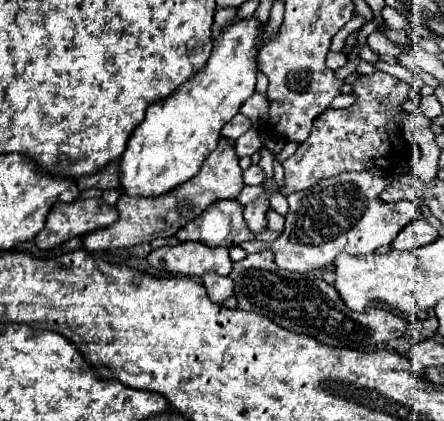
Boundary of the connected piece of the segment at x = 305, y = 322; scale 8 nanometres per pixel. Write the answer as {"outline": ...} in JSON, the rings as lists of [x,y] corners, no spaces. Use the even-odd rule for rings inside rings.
{"outline":[[[270,250],[248,254],[244,260],[236,262],[230,272],[230,278],[234,280],[234,290],[236,290],[234,296],[242,310],[262,314],[290,332],[312,336],[328,346],[366,350],[380,342],[398,338],[408,330],[408,322],[394,316],[388,310],[378,310],[378,308],[372,308],[368,312],[348,310],[348,306],[340,300],[336,288],[326,284],[324,292],[322,278],[314,274],[308,276],[292,274],[276,268]]]}

